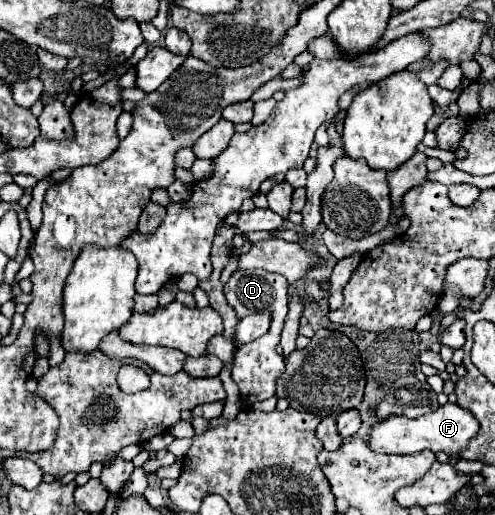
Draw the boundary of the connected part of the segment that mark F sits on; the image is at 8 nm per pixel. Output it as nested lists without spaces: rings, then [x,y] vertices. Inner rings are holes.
[[[443,404],[435,412],[419,416],[415,420],[409,420],[405,416],[391,416],[371,428],[371,448],[379,454],[417,454],[423,450],[431,452],[445,452],[447,456],[455,456],[455,462],[459,460],[461,450],[467,448],[467,444],[475,438],[479,432],[479,422],[477,418],[461,408],[459,404]]]

